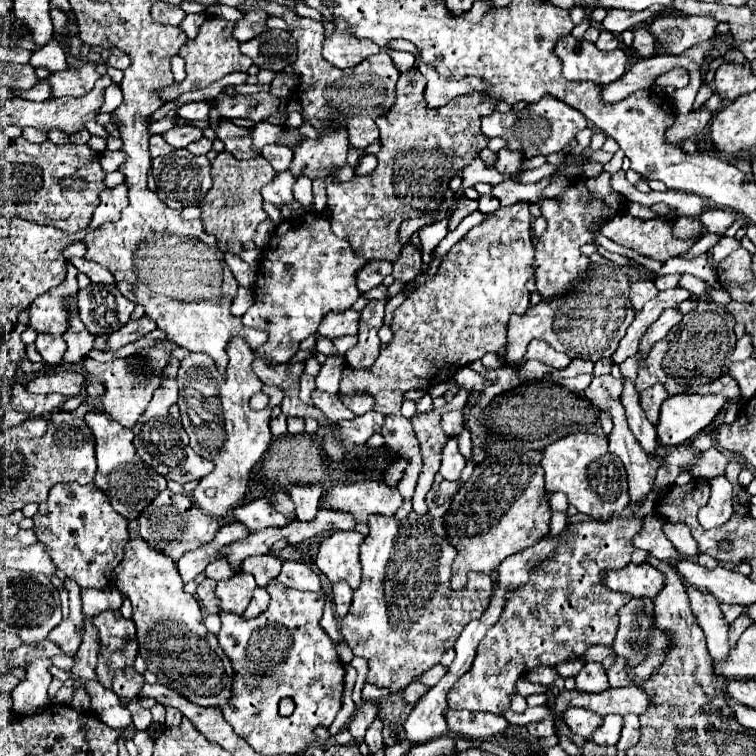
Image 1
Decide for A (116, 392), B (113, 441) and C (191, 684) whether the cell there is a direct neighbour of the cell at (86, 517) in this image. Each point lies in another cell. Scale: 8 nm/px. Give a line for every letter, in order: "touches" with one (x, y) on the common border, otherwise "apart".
A: apart
B: touches (110, 502)
C: touches (120, 560)

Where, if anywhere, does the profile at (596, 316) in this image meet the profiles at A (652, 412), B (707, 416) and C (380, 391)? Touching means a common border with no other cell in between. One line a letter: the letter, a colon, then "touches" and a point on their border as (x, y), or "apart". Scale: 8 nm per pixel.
A: apart
B: apart
C: touches (509, 323)

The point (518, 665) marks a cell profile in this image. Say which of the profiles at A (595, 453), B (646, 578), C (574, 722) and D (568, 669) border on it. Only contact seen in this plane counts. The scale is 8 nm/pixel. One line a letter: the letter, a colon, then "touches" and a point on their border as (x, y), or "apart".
A: touches (603, 522)
B: touches (613, 589)
C: apart
D: touches (567, 661)

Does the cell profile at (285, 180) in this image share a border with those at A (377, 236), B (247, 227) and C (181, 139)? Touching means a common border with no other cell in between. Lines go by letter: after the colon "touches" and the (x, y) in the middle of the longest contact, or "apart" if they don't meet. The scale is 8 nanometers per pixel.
A: apart
B: touches (264, 186)
C: apart

